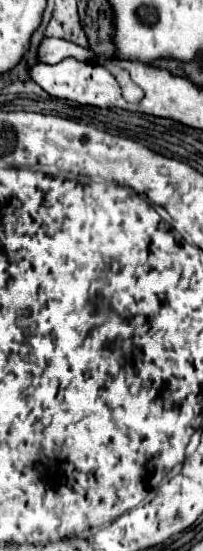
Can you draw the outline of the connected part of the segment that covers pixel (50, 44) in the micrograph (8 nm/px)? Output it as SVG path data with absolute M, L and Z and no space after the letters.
M43 38L37 50L37 60L45 62L45 64L57 64L63 58L77 58L77 60L89 60L95 54L87 48L81 48L73 42L65 42L59 38Z

